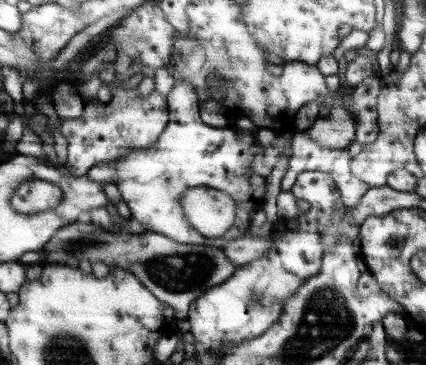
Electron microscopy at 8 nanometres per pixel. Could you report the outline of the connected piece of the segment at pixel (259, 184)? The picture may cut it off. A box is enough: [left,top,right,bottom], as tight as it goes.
[86,81,267,248]

